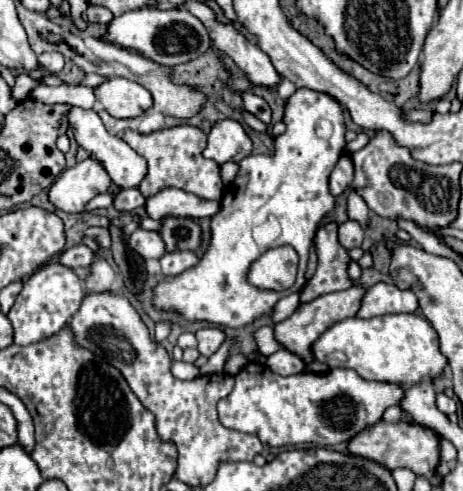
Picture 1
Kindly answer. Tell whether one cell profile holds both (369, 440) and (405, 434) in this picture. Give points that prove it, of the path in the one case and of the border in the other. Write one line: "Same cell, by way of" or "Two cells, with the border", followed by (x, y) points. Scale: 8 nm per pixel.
Same cell, by way of (390, 441)

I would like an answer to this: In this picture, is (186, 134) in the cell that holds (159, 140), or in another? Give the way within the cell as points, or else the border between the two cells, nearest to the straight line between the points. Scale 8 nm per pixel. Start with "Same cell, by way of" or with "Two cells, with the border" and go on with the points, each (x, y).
Same cell, by way of (173, 134)

